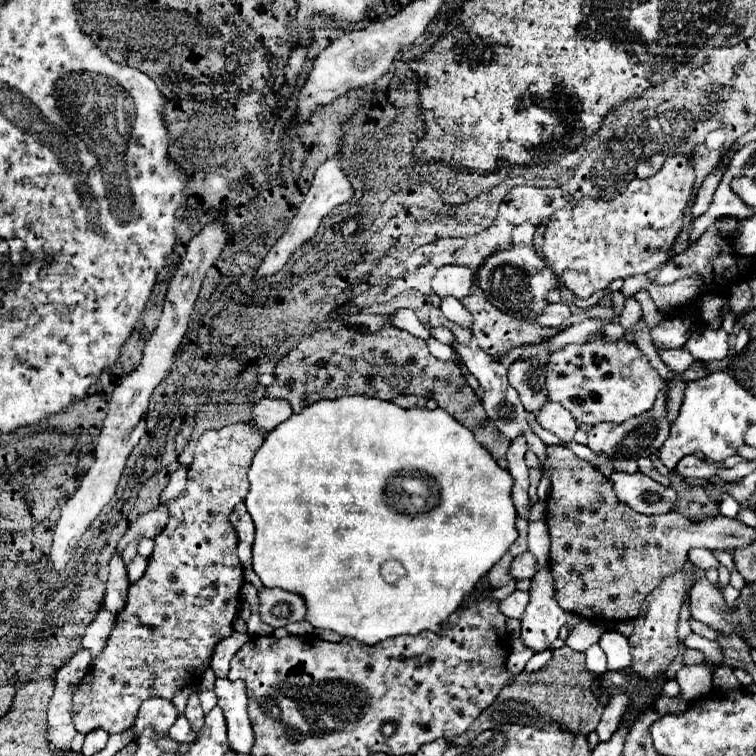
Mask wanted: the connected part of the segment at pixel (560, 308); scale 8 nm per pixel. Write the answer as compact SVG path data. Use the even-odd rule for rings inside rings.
M551 304L551 308L547 308L547 312L543 312L543 316L539 316L539 324L541 326L551 326L551 328L559 328L565 324L565 320L571 316L569 306L565 304Z

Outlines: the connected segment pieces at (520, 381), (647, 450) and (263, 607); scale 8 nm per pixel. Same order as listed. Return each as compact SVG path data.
M543 358L517 360L509 366L509 384L519 392L521 404L533 416L537 416L543 404L547 402L543 368L545 368Z
M659 392L653 410L643 412L641 416L633 416L625 420L623 424L615 422L601 422L595 424L589 432L587 446L595 452L607 452L611 458L639 458L639 456L651 456L657 452L657 448L667 440L669 436L669 420L667 420L667 396Z
M263 588L259 592L259 612L263 622L273 628L305 620L307 608L301 596L281 588Z

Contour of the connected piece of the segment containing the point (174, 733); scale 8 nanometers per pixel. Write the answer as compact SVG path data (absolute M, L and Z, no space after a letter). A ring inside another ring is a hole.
M179 716L179 718L175 720L175 724L171 726L171 730L169 730L169 736L171 736L173 740L177 740L179 744L181 744L181 742L191 742L193 732L191 732L189 720L187 720L185 716Z

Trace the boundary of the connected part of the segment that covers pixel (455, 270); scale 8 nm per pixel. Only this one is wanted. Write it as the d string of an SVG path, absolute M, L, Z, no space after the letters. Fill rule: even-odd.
M443 266L435 274L431 286L439 298L455 296L457 300L463 300L469 296L473 286L473 272L465 266Z

